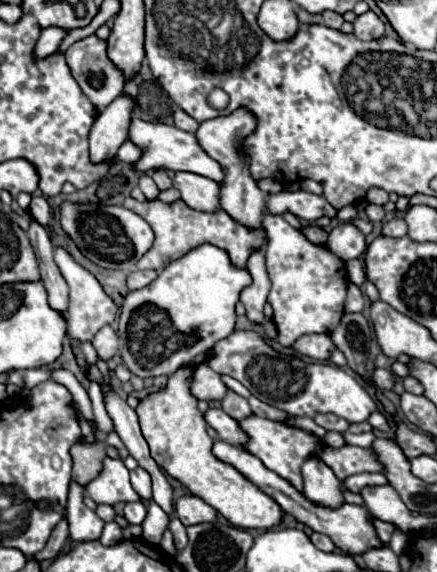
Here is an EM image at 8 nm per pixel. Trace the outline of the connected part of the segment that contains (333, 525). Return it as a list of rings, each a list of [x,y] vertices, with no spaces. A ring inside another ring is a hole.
[[[216,440],[216,442],[214,442],[212,454],[214,454],[218,460],[222,460],[222,462],[234,466],[242,476],[246,476],[252,484],[256,484],[264,494],[268,494],[270,498],[274,498],[286,514],[294,516],[298,522],[306,524],[306,526],[312,528],[314,532],[326,534],[342,552],[346,552],[346,554],[362,554],[362,552],[368,550],[368,548],[378,548],[378,546],[382,546],[382,542],[378,540],[378,536],[376,536],[376,532],[374,532],[374,526],[372,526],[370,520],[368,520],[368,518],[370,518],[368,508],[364,508],[364,506],[354,506],[354,504],[346,504],[346,502],[344,502],[342,506],[338,506],[338,508],[320,506],[320,504],[308,500],[302,492],[298,492],[288,480],[284,480],[284,478],[280,478],[278,474],[274,474],[272,470],[268,470],[254,454],[250,454],[250,452],[246,452],[246,450],[232,448],[230,444],[224,444],[222,440]]]

